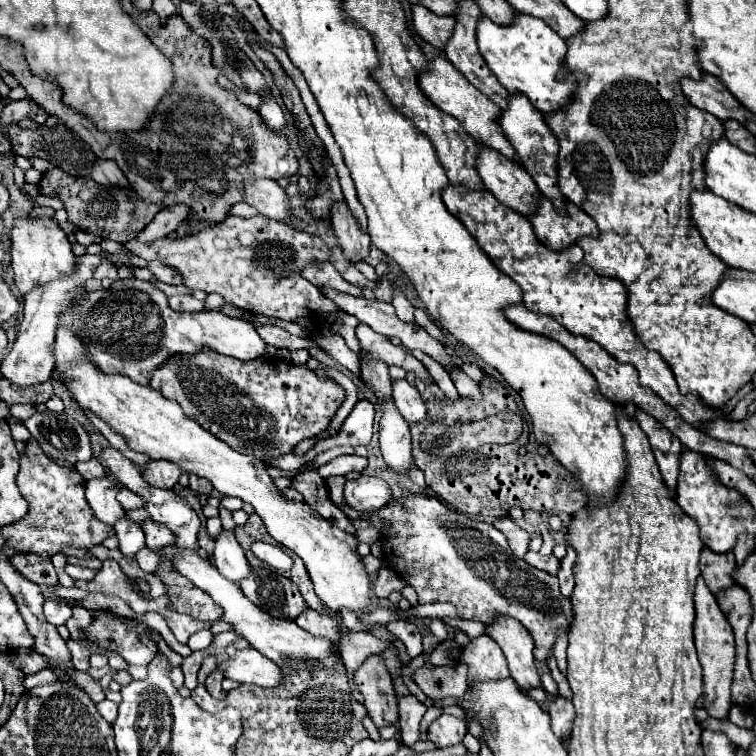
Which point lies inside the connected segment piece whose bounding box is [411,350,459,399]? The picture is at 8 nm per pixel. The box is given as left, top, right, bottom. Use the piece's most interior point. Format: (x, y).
(440, 376)

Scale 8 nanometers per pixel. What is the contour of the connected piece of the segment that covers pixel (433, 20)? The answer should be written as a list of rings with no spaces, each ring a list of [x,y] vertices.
[[[415,5],[413,7],[413,25],[415,25],[415,31],[427,41],[431,43],[433,47],[437,49],[445,49],[445,43],[449,41],[449,35],[453,35],[453,23],[455,19],[453,17],[439,17],[435,13],[431,13],[429,9],[421,7],[421,5]]]

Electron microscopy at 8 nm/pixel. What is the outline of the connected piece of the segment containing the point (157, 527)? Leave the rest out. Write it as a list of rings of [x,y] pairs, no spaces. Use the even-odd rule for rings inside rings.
[[[145,521],[141,525],[143,525],[143,531],[147,535],[147,547],[149,549],[157,551],[157,549],[173,543],[173,533],[165,525],[155,523],[155,521]]]

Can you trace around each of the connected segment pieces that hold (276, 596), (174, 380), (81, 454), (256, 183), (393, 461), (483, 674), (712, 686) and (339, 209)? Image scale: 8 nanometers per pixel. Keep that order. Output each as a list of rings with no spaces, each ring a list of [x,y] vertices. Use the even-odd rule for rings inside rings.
[[[251,567],[249,579],[241,581],[241,591],[257,607],[279,619],[295,619],[307,605],[297,585],[271,567]]]
[[[203,349],[199,355],[185,355],[183,359],[179,359],[177,355],[167,359],[165,365],[153,371],[149,385],[163,397],[177,401],[189,419],[197,421],[217,439],[225,441],[235,451],[261,461],[287,455],[295,449],[299,441],[325,431],[325,427],[329,425],[329,421],[345,399],[345,389],[341,385],[331,379],[317,377],[317,373],[307,369],[305,365],[295,367],[289,359],[281,359],[279,363],[277,357],[257,357],[255,361],[247,363],[219,355],[211,349]]]
[[[49,409],[37,411],[23,425],[57,465],[73,467],[77,461],[89,461],[93,457],[89,433],[77,419],[65,413],[53,413]]]
[[[251,179],[249,183],[243,183],[243,201],[271,219],[289,219],[289,199],[285,189],[279,187],[273,179]]]
[[[385,403],[379,421],[379,445],[385,461],[401,475],[405,467],[413,465],[411,459],[411,433],[403,415],[397,411],[395,403]]]
[[[487,635],[471,639],[469,647],[463,649],[461,657],[465,659],[469,667],[469,681],[487,681],[487,679],[509,677],[509,669],[507,669],[503,651]]]
[[[699,577],[695,587],[695,647],[699,653],[699,661],[703,667],[703,709],[709,713],[709,717],[715,719],[727,719],[731,709],[731,675],[733,675],[733,663],[735,663],[735,641],[733,631],[729,627],[729,621],[717,607],[717,601],[713,599],[713,593],[705,585],[705,581]]]
[[[335,203],[333,205],[331,225],[333,225],[333,233],[337,237],[337,245],[339,245],[339,249],[343,249],[343,255],[347,261],[357,263],[369,255],[371,239],[367,233],[361,233],[347,203]]]

